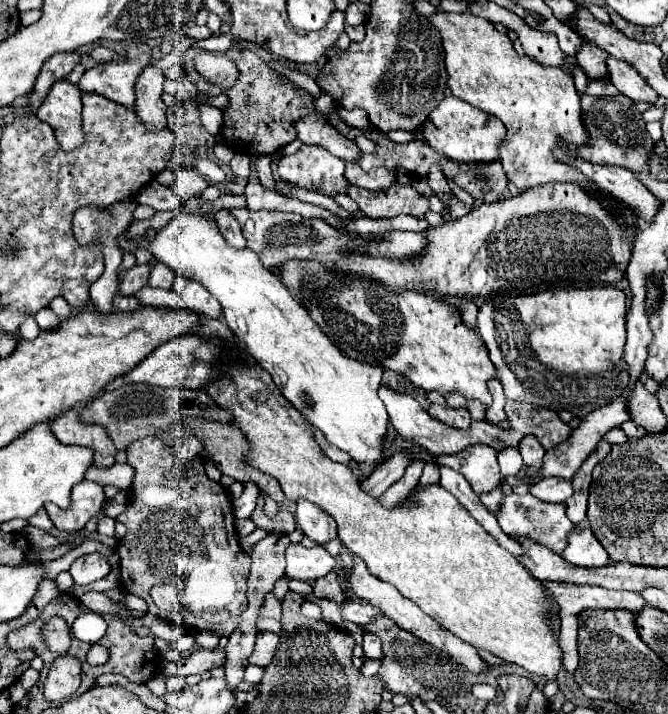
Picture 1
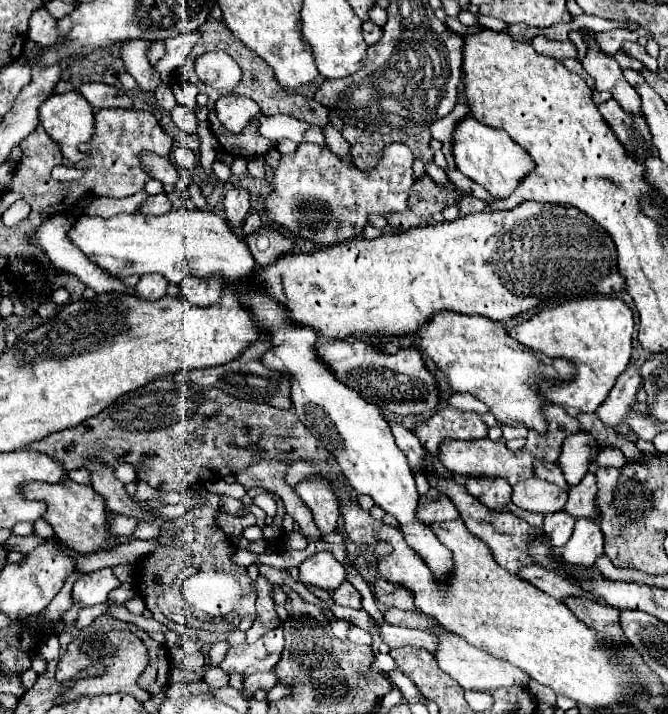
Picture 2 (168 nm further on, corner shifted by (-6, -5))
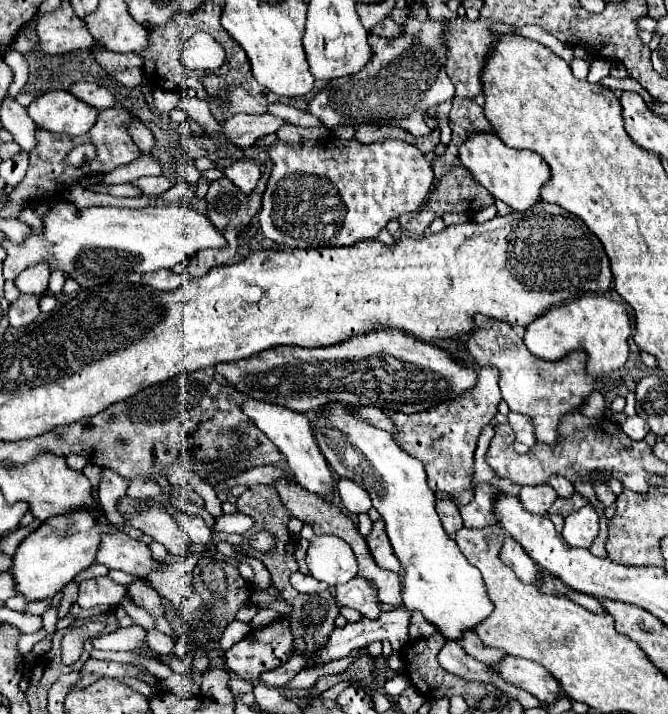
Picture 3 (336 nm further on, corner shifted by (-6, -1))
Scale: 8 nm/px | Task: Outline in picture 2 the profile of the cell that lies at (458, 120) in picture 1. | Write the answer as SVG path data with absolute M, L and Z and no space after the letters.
M465 116L457 122L453 132L453 156L457 168L475 184L481 184L493 198L507 198L519 182L525 178L525 174L531 174L535 168L533 158L515 144L503 130L489 128L475 120L473 116Z

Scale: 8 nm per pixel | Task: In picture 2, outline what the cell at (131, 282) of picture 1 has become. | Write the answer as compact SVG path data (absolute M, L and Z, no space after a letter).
M145 274L137 282L137 294L141 298L147 298L147 300L157 300L157 298L165 296L167 284L169 282L159 274Z

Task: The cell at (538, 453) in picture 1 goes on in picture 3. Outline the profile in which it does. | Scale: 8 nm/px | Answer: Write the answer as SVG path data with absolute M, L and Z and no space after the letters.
M551 476L549 484L557 490L557 494L559 494L561 498L571 498L571 494L575 492L575 490L573 490L573 484L571 484L565 476Z

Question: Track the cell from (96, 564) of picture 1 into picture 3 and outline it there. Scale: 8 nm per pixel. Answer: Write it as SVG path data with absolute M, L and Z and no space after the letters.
M99 576L91 580L83 580L79 584L79 598L77 604L81 608L93 606L117 606L123 598L127 588L123 584L113 582L109 576Z

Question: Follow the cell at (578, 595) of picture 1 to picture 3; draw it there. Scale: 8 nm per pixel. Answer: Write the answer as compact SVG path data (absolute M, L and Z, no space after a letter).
M507 536L505 542L503 542L501 560L517 574L519 580L523 580L527 584L533 584L533 586L541 584L539 566L535 566L535 562L527 556L527 552L523 552L523 548L517 542L513 542L511 536Z

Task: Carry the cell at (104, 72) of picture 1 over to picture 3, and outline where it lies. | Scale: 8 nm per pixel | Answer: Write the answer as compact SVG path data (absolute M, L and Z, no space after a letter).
M77 82L69 88L69 92L73 96L77 96L79 100L87 102L89 106L97 108L97 110L105 110L105 108L113 108L117 104L117 98L103 86L97 84L89 84L89 82Z

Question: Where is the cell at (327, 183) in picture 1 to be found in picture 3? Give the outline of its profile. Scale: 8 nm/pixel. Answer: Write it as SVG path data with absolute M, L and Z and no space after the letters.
M321 138L309 142L273 142L269 146L269 158L273 162L267 188L261 198L259 226L263 234L289 248L321 248L321 246L351 246L359 240L377 238L379 230L391 218L415 212L427 198L433 184L433 170L425 156L403 140L383 140L373 144L361 144L341 138Z

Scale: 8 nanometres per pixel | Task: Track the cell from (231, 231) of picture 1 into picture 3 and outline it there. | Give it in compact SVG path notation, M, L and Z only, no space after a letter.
M239 160L233 166L225 168L223 174L239 188L241 194L251 196L251 192L257 186L257 180L261 178L261 172L253 160Z

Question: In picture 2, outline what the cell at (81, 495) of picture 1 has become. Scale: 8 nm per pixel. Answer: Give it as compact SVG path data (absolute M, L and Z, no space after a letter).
M65 478L59 484L45 484L45 482L25 482L23 484L23 498L27 500L43 500L47 504L47 512L43 520L51 524L55 536L65 542L69 548L77 550L79 554L95 554L99 550L111 550L111 532L107 524L107 512L103 498L91 488L83 484L75 484L73 480Z

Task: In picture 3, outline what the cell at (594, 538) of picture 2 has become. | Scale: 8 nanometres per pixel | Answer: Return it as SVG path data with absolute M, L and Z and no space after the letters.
M591 504L579 508L575 514L569 514L565 518L563 538L569 546L591 548L597 534L599 534L599 518Z

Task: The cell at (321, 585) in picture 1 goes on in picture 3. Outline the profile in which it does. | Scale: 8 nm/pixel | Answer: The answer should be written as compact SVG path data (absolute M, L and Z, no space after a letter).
M355 576L351 582L343 586L335 586L335 600L341 606L349 606L359 610L367 618L377 618L379 616L379 606L377 606L377 596L369 588L365 578Z

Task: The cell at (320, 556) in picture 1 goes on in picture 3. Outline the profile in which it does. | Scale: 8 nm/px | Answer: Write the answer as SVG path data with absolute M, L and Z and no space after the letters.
M303 526L301 538L309 540L307 566L311 576L329 586L347 584L357 576L357 562L351 548L337 536L317 536L311 526Z

